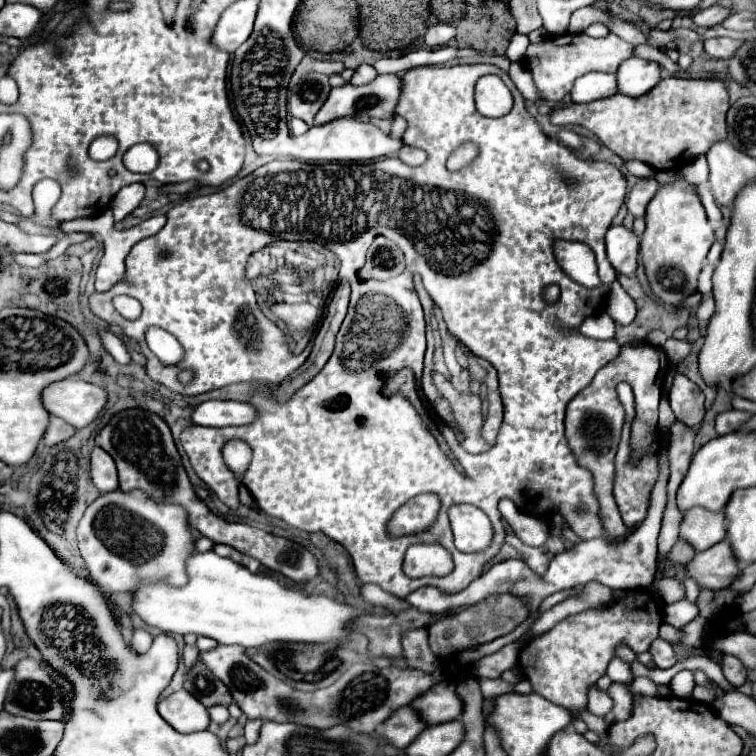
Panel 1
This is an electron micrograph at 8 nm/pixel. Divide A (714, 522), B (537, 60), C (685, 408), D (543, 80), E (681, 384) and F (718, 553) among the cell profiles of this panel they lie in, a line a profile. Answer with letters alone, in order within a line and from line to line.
A
B D
C E
F

